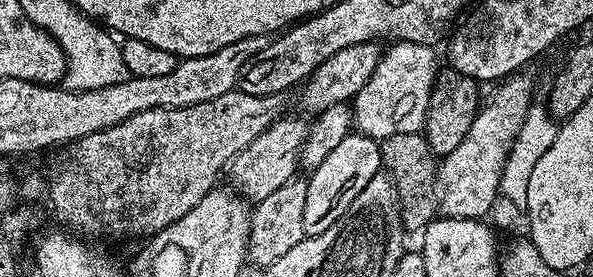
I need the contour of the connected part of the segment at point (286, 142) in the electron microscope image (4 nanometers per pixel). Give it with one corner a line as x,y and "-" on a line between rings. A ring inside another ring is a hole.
290,116
276,120
266,132
253,138
253,142
249,142
249,146
245,146
245,150
241,150
241,154
237,154
231,160
229,165
231,180
236,184
234,185
236,189
243,188
242,195
248,201
258,202
269,198
273,190
281,190
281,186
285,186
285,182
289,182
296,175
299,151
307,141
309,124
306,119
303,121

